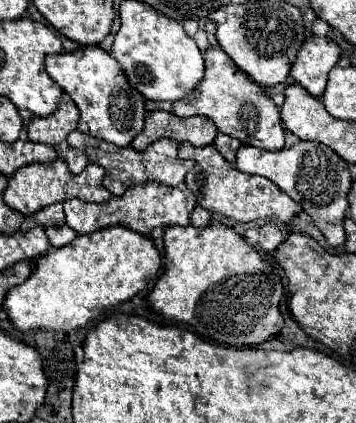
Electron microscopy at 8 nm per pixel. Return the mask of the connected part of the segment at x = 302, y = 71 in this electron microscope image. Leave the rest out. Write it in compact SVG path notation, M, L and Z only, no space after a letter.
M327 37L305 39L291 67L291 77L313 97L321 97L327 85L327 75L337 65L337 61L339 47L335 41Z

